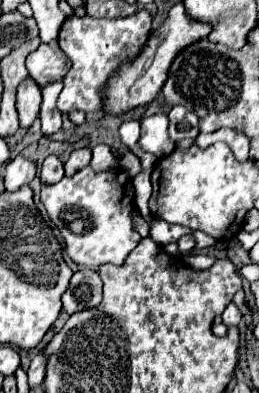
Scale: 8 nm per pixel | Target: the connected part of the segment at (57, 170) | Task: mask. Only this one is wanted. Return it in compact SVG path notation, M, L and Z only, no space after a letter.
M48 155L42 163L42 169L40 169L40 179L44 183L56 183L64 177L64 165L62 161L56 157L56 155Z

